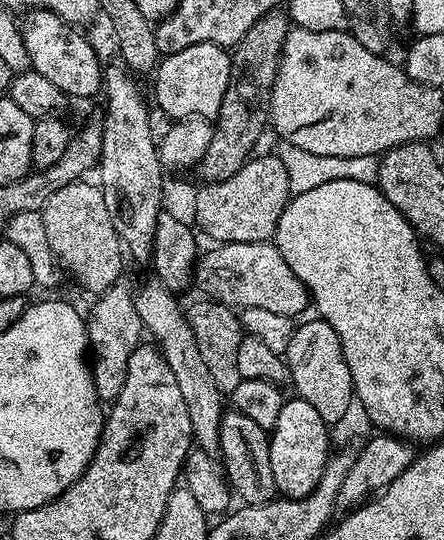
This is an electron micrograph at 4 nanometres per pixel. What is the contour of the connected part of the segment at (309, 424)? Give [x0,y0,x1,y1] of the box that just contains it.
[269,398,331,500]

